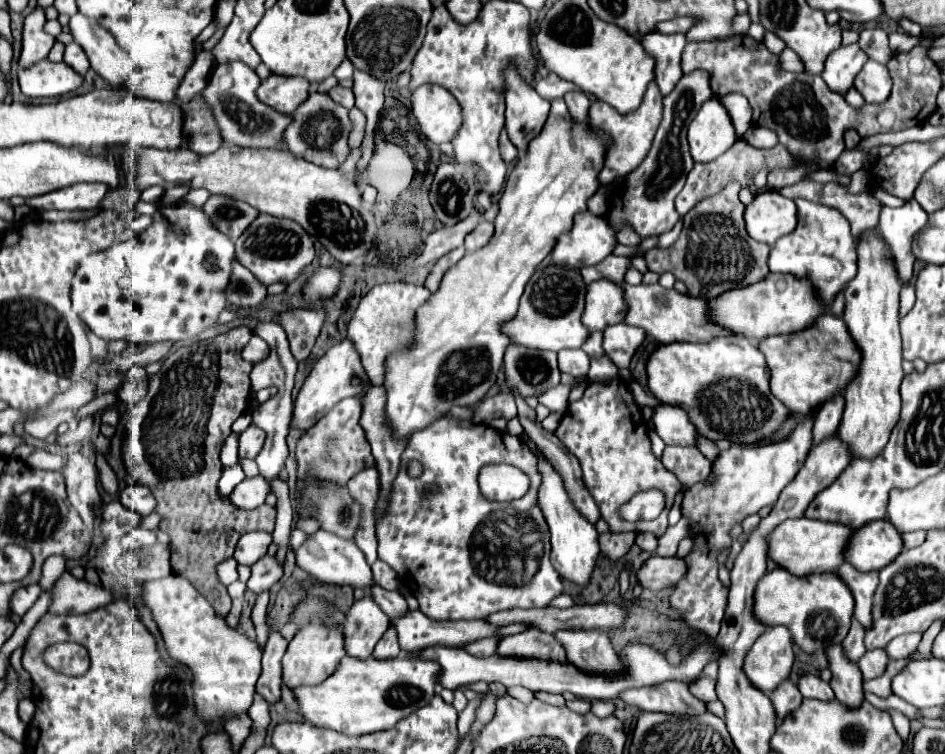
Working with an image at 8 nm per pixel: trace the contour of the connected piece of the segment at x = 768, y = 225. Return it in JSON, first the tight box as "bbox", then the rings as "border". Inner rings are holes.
{"bbox":[744,191,796,245],"border":[[[762,191],[748,207],[746,207],[746,213],[744,213],[744,219],[746,219],[746,229],[748,229],[748,235],[760,243],[766,243],[766,245],[774,245],[780,237],[784,235],[790,235],[794,229],[796,229],[796,203],[792,199],[786,199],[782,197],[778,191]]]}

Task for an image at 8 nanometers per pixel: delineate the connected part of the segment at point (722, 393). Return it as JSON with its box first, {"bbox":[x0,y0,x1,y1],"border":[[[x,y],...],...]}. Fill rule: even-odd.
{"bbox":[646,335,790,445],"border":[[[742,335],[714,337],[708,343],[658,345],[646,361],[650,393],[668,405],[682,407],[700,435],[750,445],[780,429],[790,413],[770,393],[768,367],[754,341]]]}

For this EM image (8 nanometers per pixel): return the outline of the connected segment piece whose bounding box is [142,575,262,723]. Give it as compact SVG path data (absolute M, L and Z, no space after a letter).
M178 575L142 583L142 599L152 611L168 657L186 665L192 673L192 699L200 719L204 723L216 723L248 713L254 685L262 671L262 649L256 641L228 627L226 621L214 613L206 597Z

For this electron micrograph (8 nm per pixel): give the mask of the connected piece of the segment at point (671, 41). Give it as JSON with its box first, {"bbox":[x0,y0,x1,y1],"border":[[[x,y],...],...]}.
{"bbox":[642,31,686,95],"border":[[[652,31],[648,37],[644,37],[642,45],[650,55],[656,57],[656,83],[662,95],[668,95],[682,77],[680,55],[686,45],[686,33],[662,35]]]}

